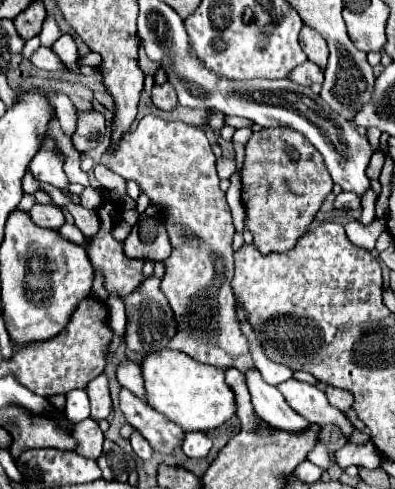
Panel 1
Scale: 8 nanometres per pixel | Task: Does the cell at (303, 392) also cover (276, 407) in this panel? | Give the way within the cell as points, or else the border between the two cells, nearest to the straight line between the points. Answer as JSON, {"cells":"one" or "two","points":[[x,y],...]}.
{"cells":"two","points":[[277,386],[289,407],[309,421],[310,424]]}

